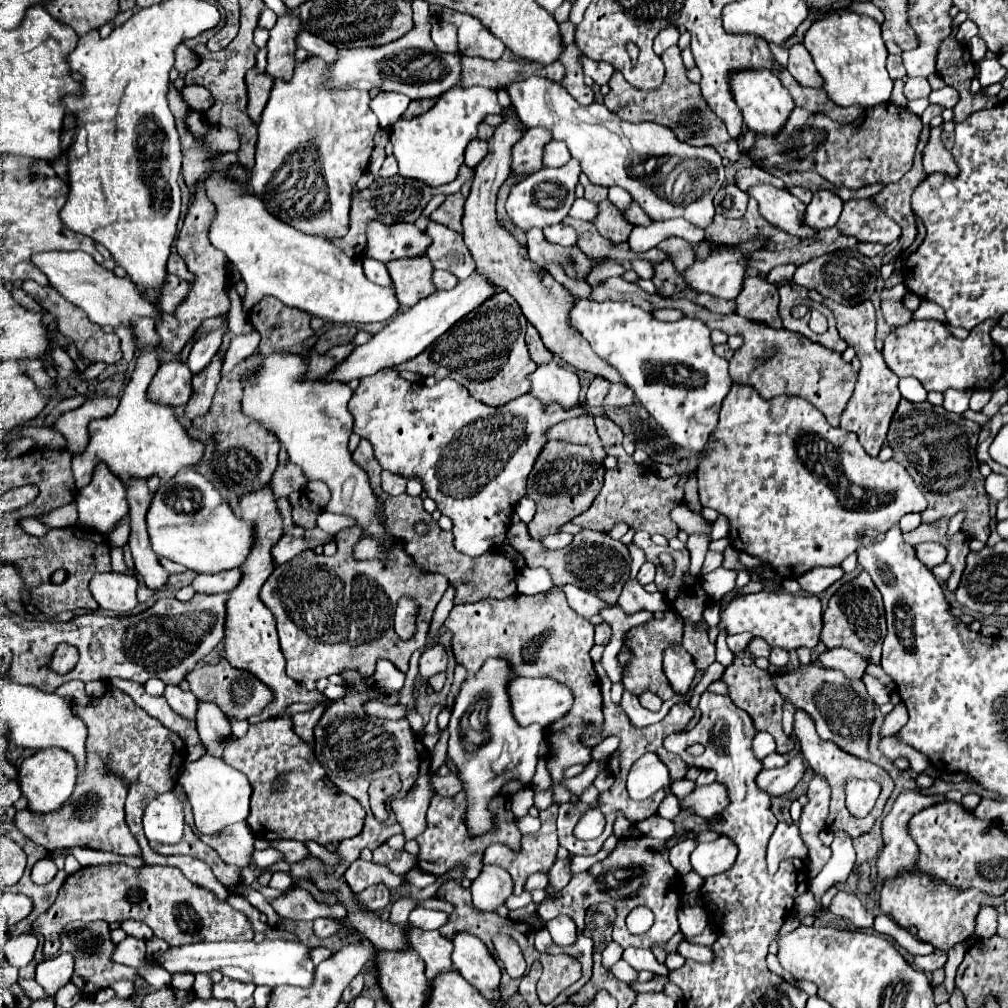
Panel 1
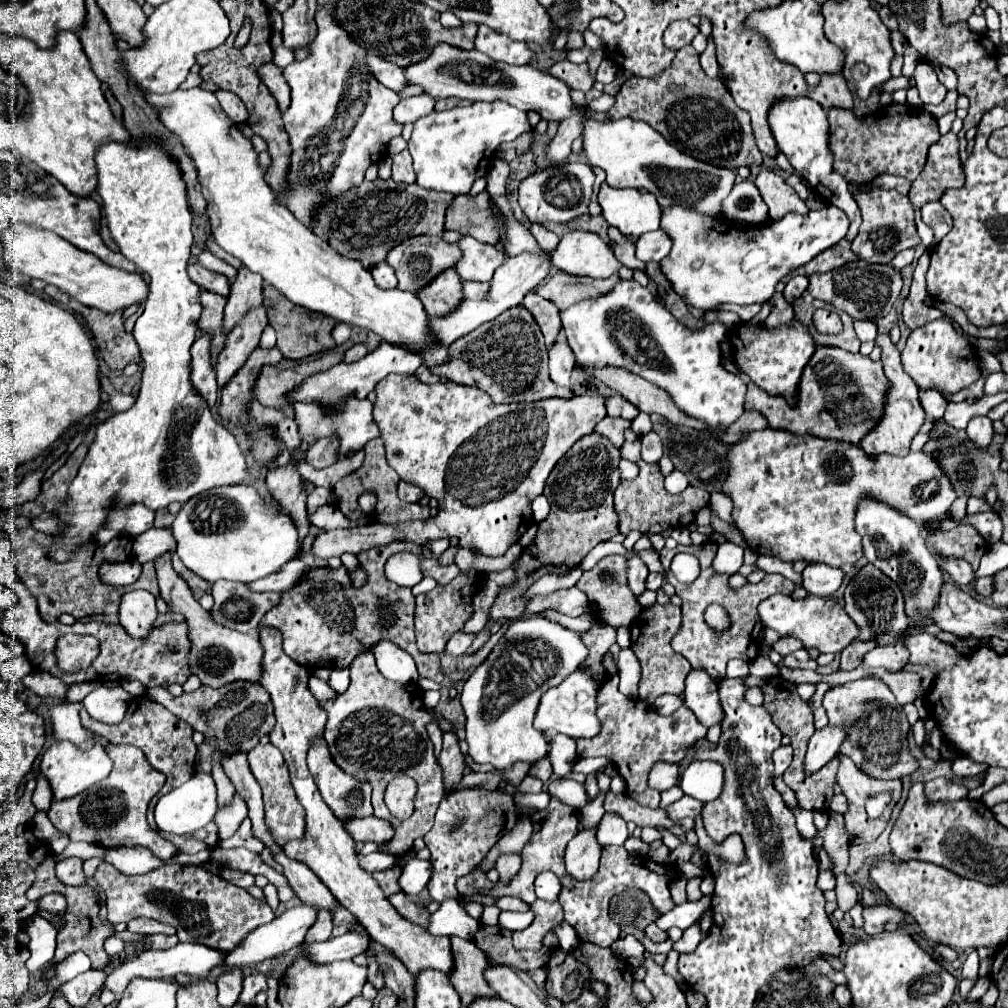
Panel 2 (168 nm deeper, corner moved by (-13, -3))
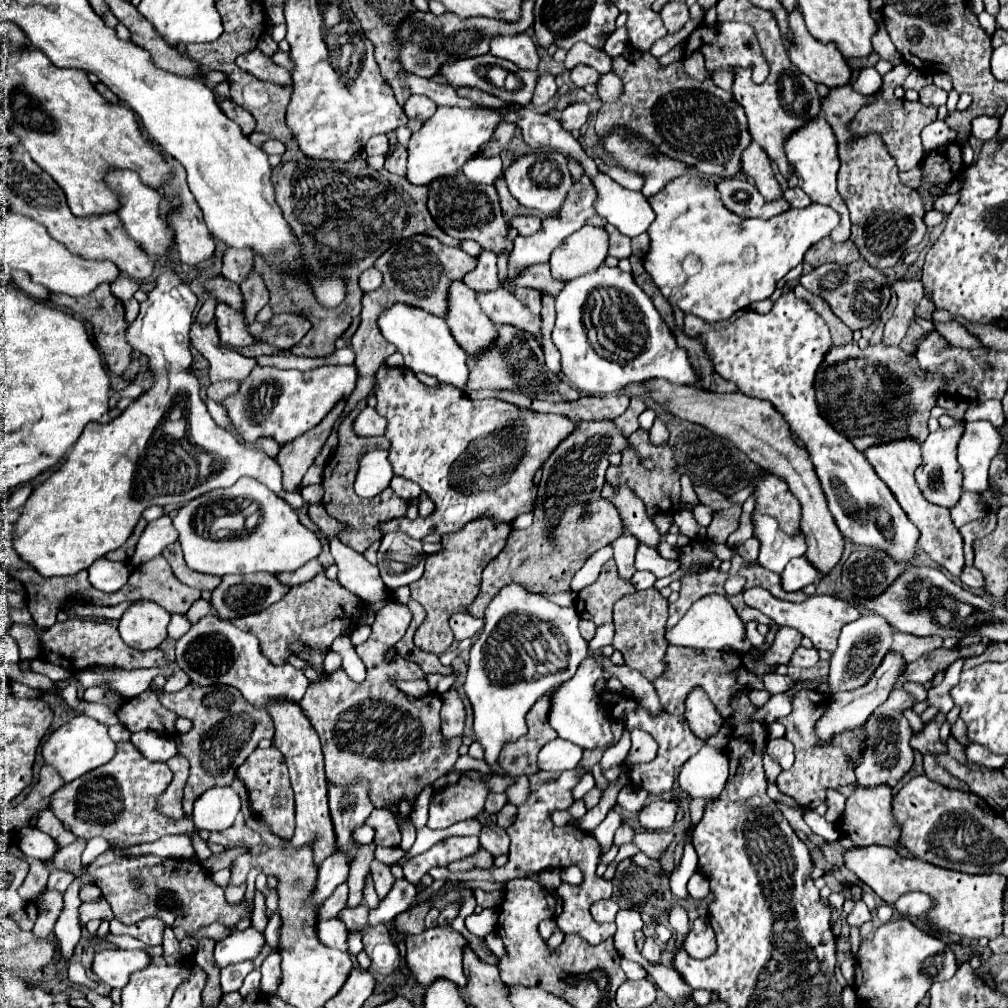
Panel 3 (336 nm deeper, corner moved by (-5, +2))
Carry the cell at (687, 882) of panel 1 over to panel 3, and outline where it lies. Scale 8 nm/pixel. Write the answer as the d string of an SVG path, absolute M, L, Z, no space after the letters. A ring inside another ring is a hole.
M694 874L694 878L688 882L688 890L692 896L702 896L706 894L706 884L708 880L702 874Z

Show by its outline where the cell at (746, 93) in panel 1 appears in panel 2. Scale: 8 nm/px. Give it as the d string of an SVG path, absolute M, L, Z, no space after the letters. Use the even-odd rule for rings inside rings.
M798 97L796 101L776 101L770 115L770 129L774 133L774 139L778 143L778 149L788 157L790 165L796 169L796 173L806 179L816 195L820 195L826 203L842 209L850 219L850 231L846 233L848 241L854 241L858 235L858 227L862 223L860 209L856 201L852 201L852 193L848 189L846 179L834 171L834 155L828 147L830 143L830 125L826 111L816 105L810 97Z

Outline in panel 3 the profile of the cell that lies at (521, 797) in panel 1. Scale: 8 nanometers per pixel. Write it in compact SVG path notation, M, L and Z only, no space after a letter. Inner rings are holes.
M552 740L548 742L538 754L538 768L542 772L562 772L574 768L582 758L582 748L576 744L568 744L566 740Z

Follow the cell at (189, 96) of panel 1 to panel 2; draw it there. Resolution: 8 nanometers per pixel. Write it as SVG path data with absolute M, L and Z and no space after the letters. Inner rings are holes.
M216 91L216 97L218 97L224 113L226 113L228 117L232 117L232 121L236 121L236 123L246 123L246 121L248 121L248 111L246 111L244 103L242 103L234 93Z

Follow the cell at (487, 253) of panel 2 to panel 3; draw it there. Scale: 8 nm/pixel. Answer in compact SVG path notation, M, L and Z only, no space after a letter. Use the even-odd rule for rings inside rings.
M482 250L476 256L478 264L472 272L468 272L468 276L464 276L464 284L470 286L476 292L484 292L484 290L496 290L498 288L498 270L496 270L496 254Z

